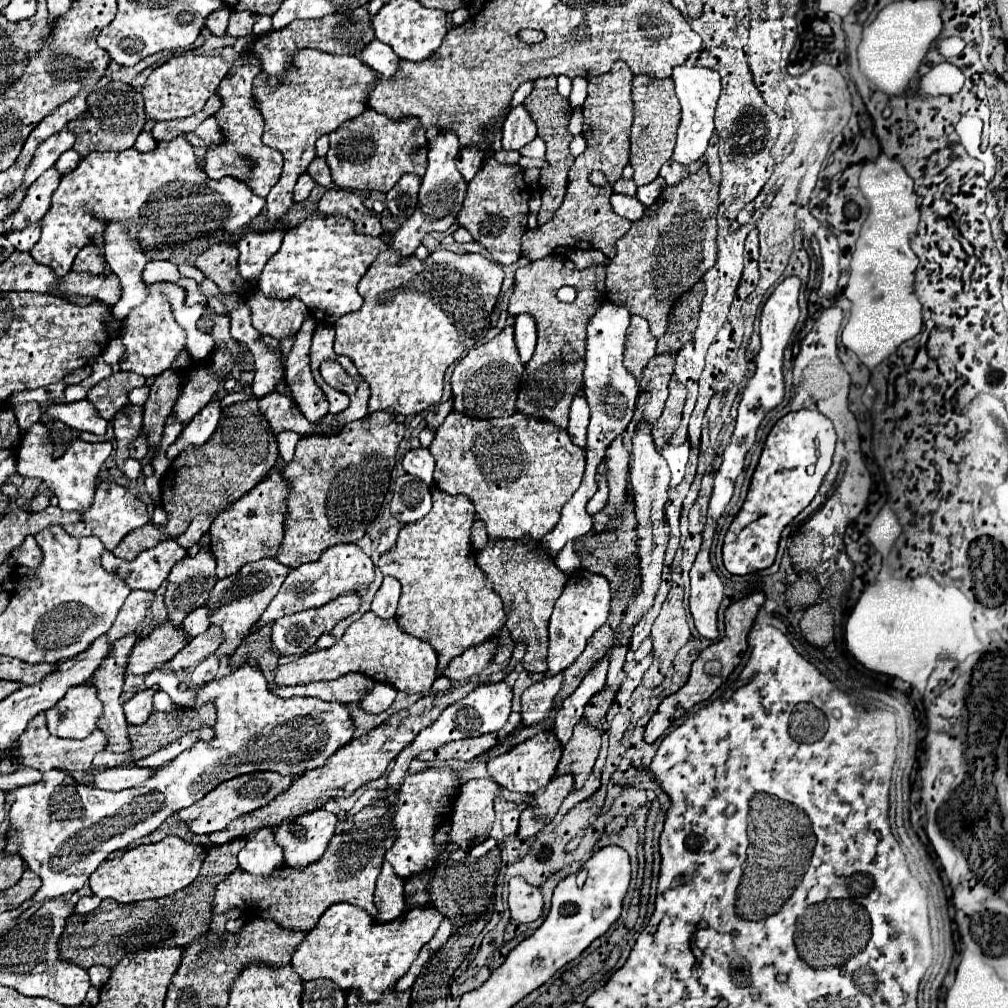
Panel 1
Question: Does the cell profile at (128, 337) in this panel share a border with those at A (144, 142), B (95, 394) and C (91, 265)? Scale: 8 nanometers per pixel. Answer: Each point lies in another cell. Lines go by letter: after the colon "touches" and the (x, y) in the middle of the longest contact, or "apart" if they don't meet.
A: apart
B: touches (135, 373)
C: apart

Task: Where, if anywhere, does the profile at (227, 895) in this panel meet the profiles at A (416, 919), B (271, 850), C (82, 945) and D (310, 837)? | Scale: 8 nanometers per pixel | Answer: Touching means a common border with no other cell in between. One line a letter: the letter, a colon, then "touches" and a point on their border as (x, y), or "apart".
A: touches (341, 902)
B: touches (260, 875)
C: touches (218, 884)
D: touches (314, 861)

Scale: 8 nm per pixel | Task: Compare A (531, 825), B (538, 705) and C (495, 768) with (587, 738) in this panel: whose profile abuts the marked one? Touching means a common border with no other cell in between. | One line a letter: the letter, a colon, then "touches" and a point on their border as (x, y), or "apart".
A: touches (571, 775)
B: apart
C: touches (560, 758)

